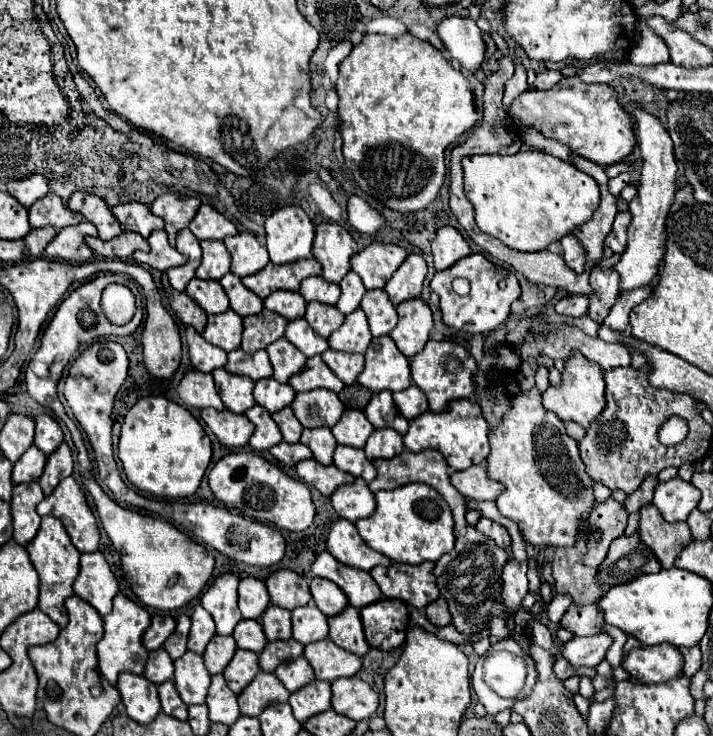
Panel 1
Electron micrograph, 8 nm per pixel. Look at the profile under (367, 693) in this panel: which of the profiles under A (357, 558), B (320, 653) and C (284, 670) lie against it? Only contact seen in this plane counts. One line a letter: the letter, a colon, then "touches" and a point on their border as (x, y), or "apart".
A: apart
B: touches (343, 677)
C: apart

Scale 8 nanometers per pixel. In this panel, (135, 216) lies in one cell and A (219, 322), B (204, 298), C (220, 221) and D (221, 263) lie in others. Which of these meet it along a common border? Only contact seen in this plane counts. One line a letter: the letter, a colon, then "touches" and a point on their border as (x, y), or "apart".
A: apart
B: apart
C: apart
D: apart

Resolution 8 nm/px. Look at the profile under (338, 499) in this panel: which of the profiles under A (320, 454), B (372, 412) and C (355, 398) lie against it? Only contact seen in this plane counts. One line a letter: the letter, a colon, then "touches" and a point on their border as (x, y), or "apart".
A: apart
B: apart
C: apart

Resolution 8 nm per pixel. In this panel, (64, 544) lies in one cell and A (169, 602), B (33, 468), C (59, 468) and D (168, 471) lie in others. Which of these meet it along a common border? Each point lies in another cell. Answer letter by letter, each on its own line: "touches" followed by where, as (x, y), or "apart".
A: apart
B: apart
C: apart
D: apart

